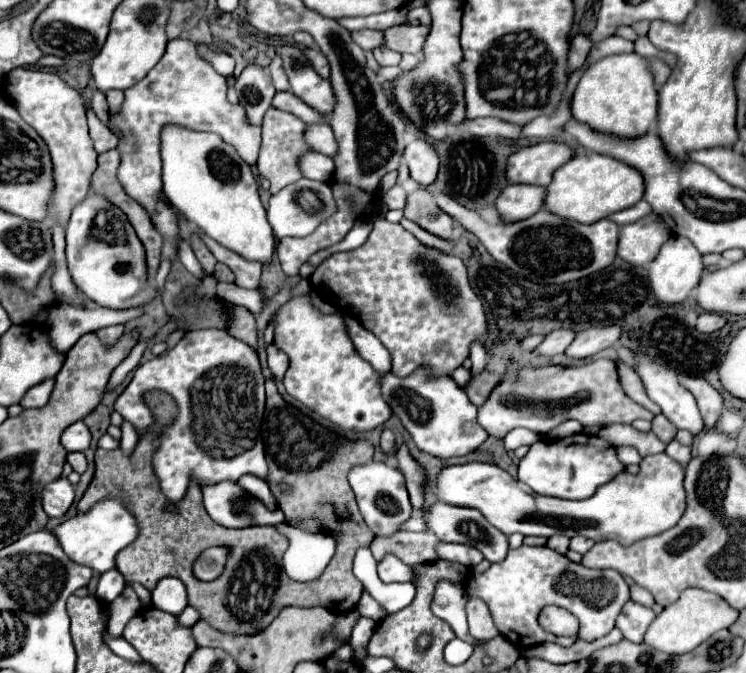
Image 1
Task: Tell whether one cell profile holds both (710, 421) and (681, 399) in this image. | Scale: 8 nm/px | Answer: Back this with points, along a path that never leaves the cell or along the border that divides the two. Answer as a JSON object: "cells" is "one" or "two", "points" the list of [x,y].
{"cells":"two","points":[[681,384],[681,386],[684,386],[686,389],[689,389],[689,392],[693,393],[697,406],[699,407],[701,416],[704,420]]}

